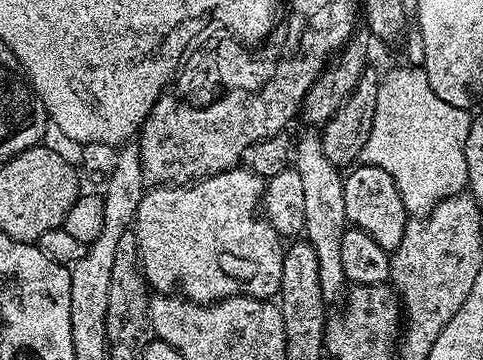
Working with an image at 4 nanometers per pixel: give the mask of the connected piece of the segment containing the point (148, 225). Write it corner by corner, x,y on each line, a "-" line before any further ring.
245,166
205,176
192,184
151,187
143,195
132,225
138,239
138,263
142,265
147,285
155,293
170,294
175,291
174,284
178,284
177,291
196,304
216,304
233,296
251,296
257,300
277,297
284,274
284,240
260,214
265,189
266,180

